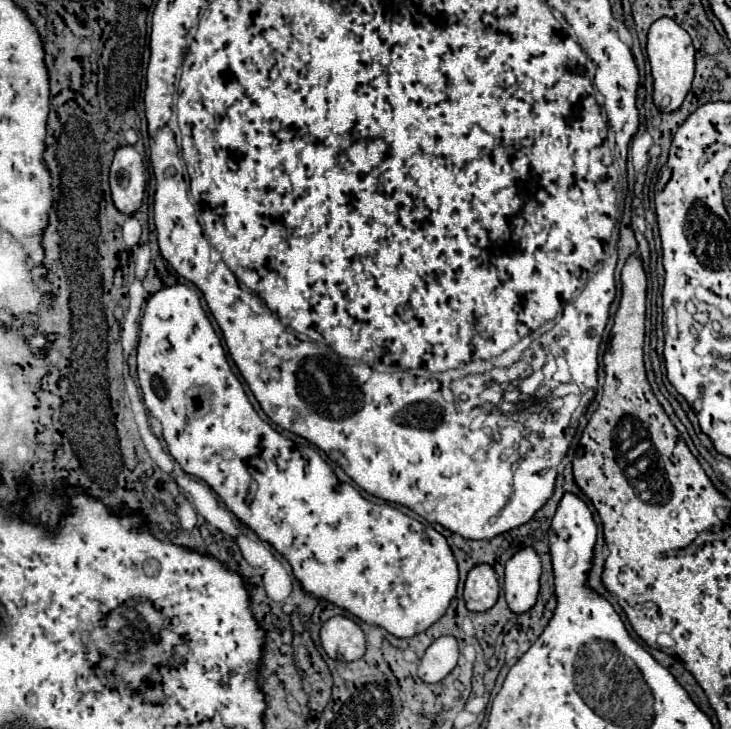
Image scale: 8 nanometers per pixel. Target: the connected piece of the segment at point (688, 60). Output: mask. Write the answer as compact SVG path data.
M660 17L658 21L652 23L648 31L648 61L652 67L652 77L654 77L654 105L664 111L676 111L686 93L690 91L692 79L694 79L694 45L690 35L670 17Z

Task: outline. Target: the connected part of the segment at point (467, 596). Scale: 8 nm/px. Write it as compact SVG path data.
M482 563L470 569L464 583L464 601L470 611L488 611L498 599L498 579L490 565Z

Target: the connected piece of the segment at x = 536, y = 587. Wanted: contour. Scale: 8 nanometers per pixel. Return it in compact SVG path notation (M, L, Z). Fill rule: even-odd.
M524 547L512 559L508 559L504 575L504 595L508 607L514 613L524 613L536 603L540 591L540 573L540 557L532 547Z

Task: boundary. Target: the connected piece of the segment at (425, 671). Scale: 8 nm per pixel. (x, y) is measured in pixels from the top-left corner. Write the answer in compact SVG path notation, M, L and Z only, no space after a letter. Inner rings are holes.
M452 635L438 637L424 653L418 665L418 677L426 683L442 681L458 661L458 643Z

